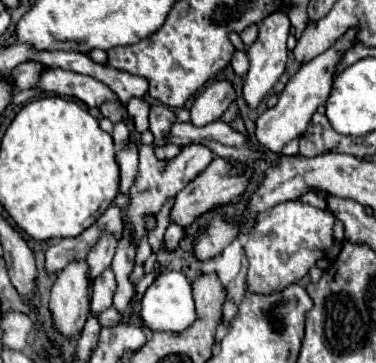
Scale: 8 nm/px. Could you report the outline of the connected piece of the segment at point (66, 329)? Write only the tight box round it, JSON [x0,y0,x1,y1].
[49,261,89,339]

